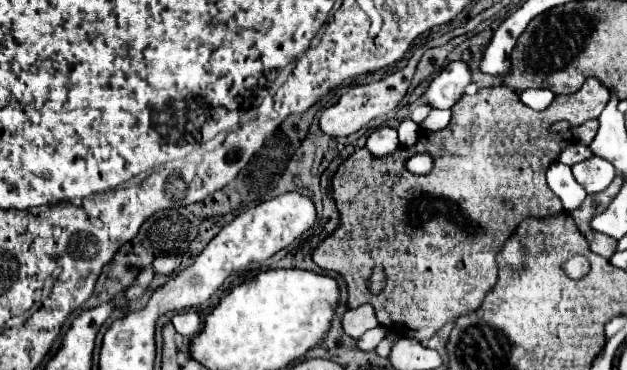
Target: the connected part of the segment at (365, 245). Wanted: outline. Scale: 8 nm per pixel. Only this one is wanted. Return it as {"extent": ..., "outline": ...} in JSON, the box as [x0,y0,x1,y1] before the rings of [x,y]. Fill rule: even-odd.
{"extent":[312,78,610,344],"outline":[[[588,78],[576,94],[556,96],[556,102],[552,102],[552,106],[544,112],[536,112],[522,104],[518,94],[506,90],[506,86],[480,88],[474,96],[462,96],[452,106],[452,122],[444,130],[420,130],[414,146],[400,146],[394,154],[382,158],[374,158],[366,148],[356,150],[332,176],[332,198],[340,212],[340,224],[334,234],[314,248],[312,260],[322,270],[336,272],[346,280],[348,308],[358,308],[368,302],[374,306],[380,326],[388,330],[392,328],[398,334],[426,344],[446,322],[452,322],[460,314],[472,312],[482,304],[484,296],[494,288],[498,278],[494,262],[496,248],[506,242],[518,222],[526,218],[550,218],[564,210],[560,200],[552,194],[552,190],[548,190],[546,170],[558,158],[560,150],[574,142],[572,128],[598,118],[608,100],[610,92],[594,78]],[[560,120],[566,120],[570,130],[550,132],[550,126]],[[420,152],[432,156],[434,168],[428,174],[418,176],[406,170],[406,158]],[[502,200],[514,200],[516,206],[506,208]],[[414,216],[420,218],[416,224],[410,222]],[[432,216],[440,216],[438,220],[442,222],[432,228],[440,228],[442,232],[430,234],[424,230],[424,220],[436,220]],[[374,264],[382,264],[388,276],[388,284],[380,296],[372,296],[366,288]]]}

